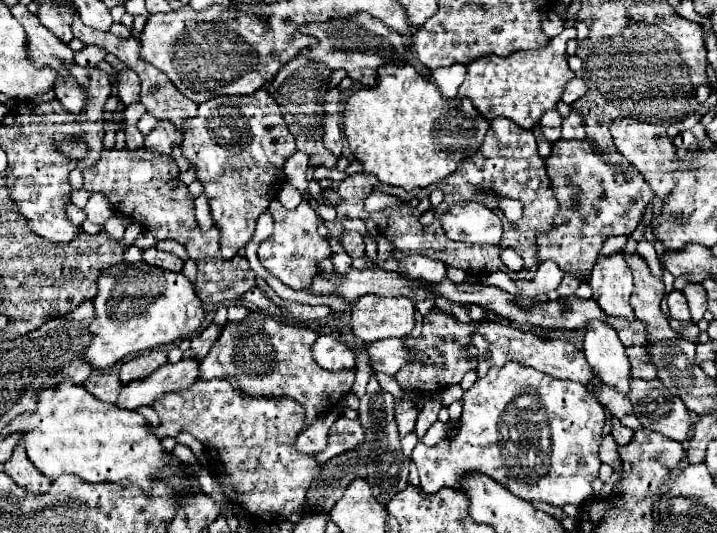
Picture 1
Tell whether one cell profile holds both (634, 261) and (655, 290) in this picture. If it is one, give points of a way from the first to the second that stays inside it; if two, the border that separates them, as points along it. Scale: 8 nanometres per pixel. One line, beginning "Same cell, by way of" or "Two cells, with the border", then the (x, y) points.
Same cell, by way of (645, 277)

